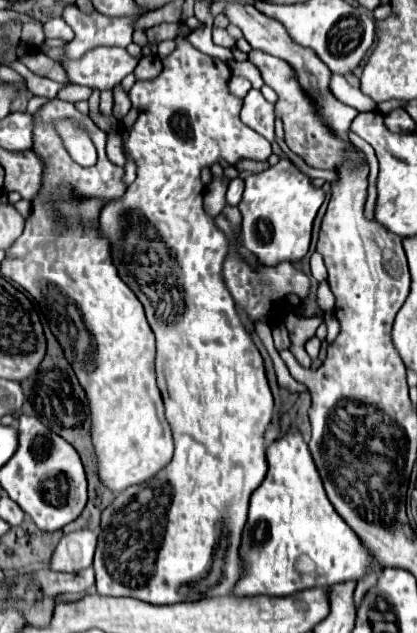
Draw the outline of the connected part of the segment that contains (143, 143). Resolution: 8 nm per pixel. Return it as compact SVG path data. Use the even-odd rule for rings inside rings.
M181 22L181 34L175 38L175 50L161 58L161 74L147 82L135 82L131 88L131 106L139 110L139 118L129 132L125 148L137 164L137 178L119 200L101 210L101 230L111 242L113 264L117 266L121 280L127 278L127 270L123 270L123 250L119 250L119 238L127 238L127 214L139 214L139 218L147 218L147 222L151 222L157 230L157 238L163 240L163 250L171 250L171 254L175 254L175 264L179 268L179 274L175 274L179 294L175 294L175 298L167 298L167 306L151 306L143 290L133 290L139 294L139 302L143 304L147 322L155 334L157 386L163 396L165 418L173 434L175 452L171 462L155 474L155 478L127 488L103 510L101 534L95 552L95 578L99 594L133 596L149 604L175 604L199 600L203 596L227 596L235 588L235 582L243 576L243 560L239 554L241 534L247 522L249 496L259 488L267 474L263 432L273 416L273 396L265 378L263 358L251 336L245 332L235 310L235 302L223 284L221 268L229 242L215 226L213 218L203 210L201 182L201 168L219 162L219 158L227 164L237 164L241 158L249 158L249 162L241 160L235 168L249 172L267 170L269 164L259 160L267 160L271 156L271 144L241 122L239 112L243 108L243 100L235 98L227 90L227 82L232 75L227 62L193 48L187 42L189 34L189 26ZM123 540L127 544L125 560Z

